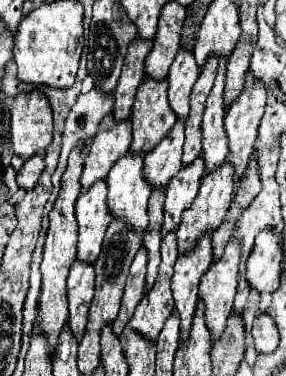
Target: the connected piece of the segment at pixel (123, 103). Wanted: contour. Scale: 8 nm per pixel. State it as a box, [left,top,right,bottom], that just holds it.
[114,37,152,121]

